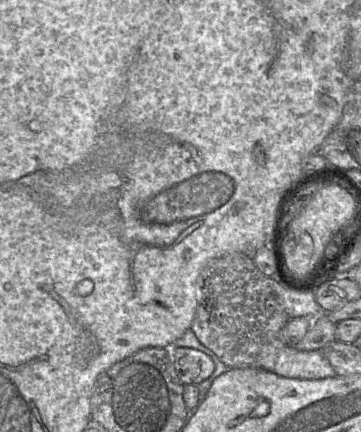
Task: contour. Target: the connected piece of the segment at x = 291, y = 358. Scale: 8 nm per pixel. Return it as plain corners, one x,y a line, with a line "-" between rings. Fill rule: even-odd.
287,345
279,351
273,373
281,377
308,380
336,376
322,351
300,351

